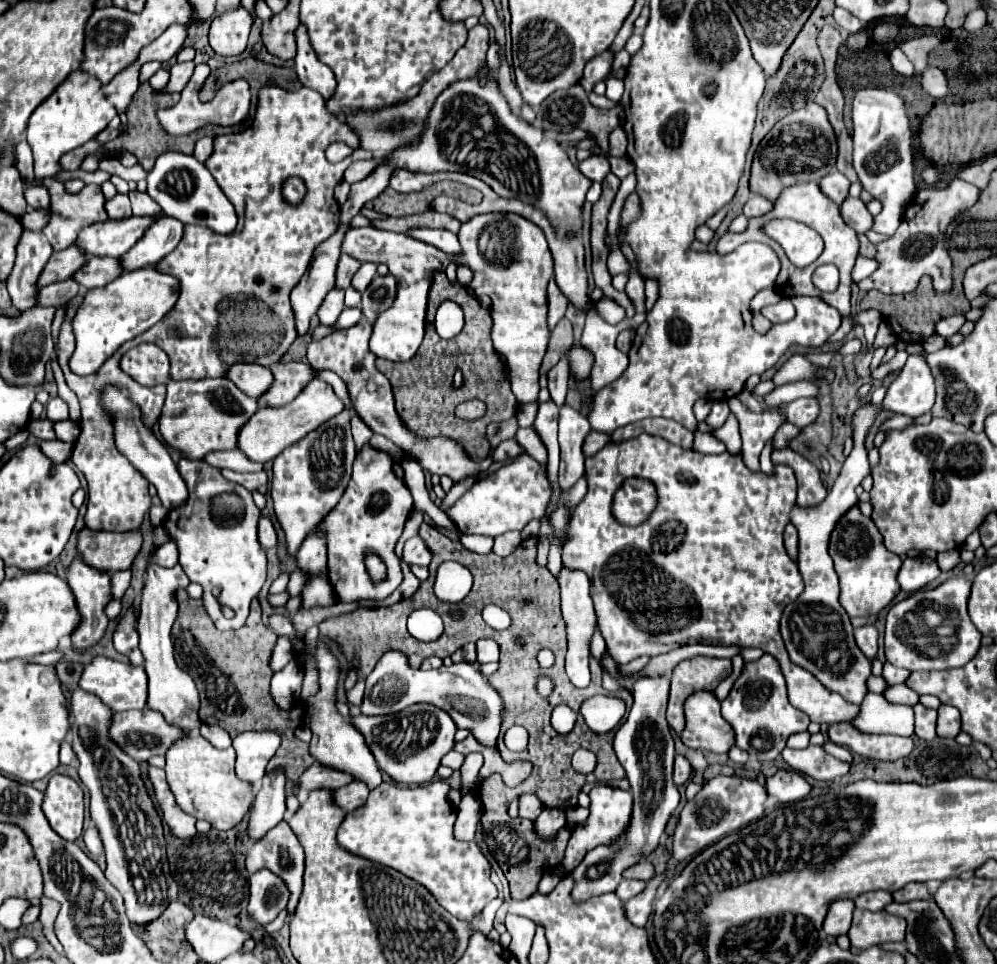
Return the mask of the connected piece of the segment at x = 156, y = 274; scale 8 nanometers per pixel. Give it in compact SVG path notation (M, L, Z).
M155 267L125 271L109 285L89 289L83 305L73 317L77 349L69 361L70 369L82 376L95 373L107 361L107 357L111 357L111 353L115 353L125 341L145 333L149 327L159 323L175 305L177 297L179 281L173 275L157 271Z

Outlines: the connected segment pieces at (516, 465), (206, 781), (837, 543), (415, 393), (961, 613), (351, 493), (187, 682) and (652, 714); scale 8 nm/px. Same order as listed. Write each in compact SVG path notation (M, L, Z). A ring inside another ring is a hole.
M521 453L511 463L489 473L485 479L475 481L473 487L465 491L459 497L459 501L447 511L447 515L461 533L497 537L507 531L519 531L533 519L541 519L551 494L552 488L547 480L547 466L540 465L527 453Z
M201 735L185 737L167 751L167 783L179 807L195 819L205 819L215 829L233 829L243 821L253 805L251 783L235 775L235 749L215 749Z
M853 505L835 525L829 539L829 555L835 563L835 571L839 575L839 601L849 617L869 617L877 615L885 609L899 593L897 571L901 567L901 559L887 551L883 545L883 537L877 531L871 517L865 517L859 511L859 505Z
M435 273L431 293L429 293L429 309L427 309L427 333L423 339L423 345L415 353L413 359L405 363L393 363L387 359L377 359L377 369L391 381L393 397L395 397L395 409L399 411L399 417L409 429L423 437L449 437L457 441L465 453L481 461L491 453L491 443L487 441L485 427L493 421L505 421L511 419L517 411L517 399L511 393L507 369L503 365L501 355L495 351L491 341L491 315L489 309L483 309L469 291L457 283L453 285L445 273ZM443 301L455 301L463 313L465 313L465 327L463 331L453 337L451 341L445 341L435 331L435 313L437 307ZM455 371L463 371L465 375L465 387L453 391L451 381ZM469 399L481 399L487 405L487 415L477 421L461 421L455 417L455 407Z
M953 577L941 583L931 591L917 591L909 599L901 603L901 615L893 613L893 607L887 613L887 627L885 627L885 657L895 667L903 667L909 671L943 671L953 667L963 667L969 663L979 647L981 647L981 633L975 629L967 615L967 599L971 591L971 581L965 577ZM929 609L939 613L939 623L929 627L921 617L919 611Z
M369 445L363 447L353 463L353 477L345 489L337 507L319 523L319 529L327 531L329 547L329 581L343 603L359 599L385 599L403 581L399 557L395 555L395 543L403 533L403 525L413 511L413 497L405 483L393 473L391 457L383 451L375 451ZM367 551L381 557L387 567L387 577L379 583L371 581L365 569Z
M155 563L147 565L145 587L141 593L141 615L139 615L139 649L145 657L145 671L149 677L149 699L147 705L159 713L163 713L165 721L177 725L185 731L197 731L201 727L199 721L199 693L195 689L193 679L181 671L173 657L173 641L171 641L171 625L177 617L177 601L175 591L185 589L189 585L189 577L183 573L181 565L175 567L159 567Z
M639 677L631 685L631 695L635 703L629 711L627 721L615 733L615 753L627 771L627 779L631 783L633 793L631 825L627 827L623 841L617 841L615 845L603 847L599 845L595 851L589 851L587 859L583 859L583 863L577 869L573 869L575 875L573 897L577 901L587 901L595 895L615 891L621 881L621 873L631 865L647 859L657 849L665 825L679 805L679 791L671 779L675 741L671 737L671 729L665 719L669 701L669 679Z

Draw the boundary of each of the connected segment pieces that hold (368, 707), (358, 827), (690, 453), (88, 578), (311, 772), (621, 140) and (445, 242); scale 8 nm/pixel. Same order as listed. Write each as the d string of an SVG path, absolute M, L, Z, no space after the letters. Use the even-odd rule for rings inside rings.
M387 651L375 669L367 677L365 699L361 705L363 715L387 715L399 713L415 703L431 703L445 709L457 727L467 729L481 745L495 747L501 723L503 723L503 699L495 693L489 679L475 663L455 663L453 667L441 667L435 671L411 669L409 661L399 651Z
M443 779L415 787L381 783L367 803L351 813L339 827L337 841L343 849L397 869L421 883L443 909L459 921L471 921L497 897L497 887L489 879L489 861L475 841L459 841L453 835L457 809L447 801L451 785Z
M641 433L639 437L633 437L629 441L621 441L621 443L607 443L601 451L597 451L593 457L585 459L585 477L587 477L587 495L583 497L583 501L579 503L579 507L575 507L575 513L571 515L569 521L569 541L565 543L563 549L563 563L565 567L571 565L571 569L579 569L583 573L589 575L589 579L593 579L595 571L601 571L597 567L603 567L603 593L591 593L593 603L595 603L595 613L597 613L597 625L601 629L601 635L607 643L607 653L613 661L617 663L629 663L639 655L645 657L655 657L661 653L667 653L683 643L693 643L693 641L703 641L703 643L721 643L721 645L741 645L741 647L759 647L765 653L773 655L779 665L781 671L785 675L787 681L787 691L789 691L789 703L793 707L797 707L799 711L807 713L811 717L811 721L815 723L825 723L825 725L833 725L837 721L851 721L859 715L859 705L851 705L851 701L845 701L843 697L839 697L839 693L831 693L823 687L823 683L819 683L819 679L815 675L811 675L809 671L805 671L803 667L795 665L789 655L787 649L783 645L781 633L779 633L779 619L781 613L785 609L785 605L789 605L791 601L795 601L795 597L799 597L803 593L803 579L801 573L797 569L797 563L787 555L785 547L783 547L783 529L789 523L789 513L791 507L795 505L795 493L797 493L797 481L793 471L787 465L775 465L775 475L765 475L765 473L753 473L745 467L741 455L733 457L727 451L721 455L703 455L697 453L693 449L683 449L679 445L673 445L661 437L649 435L649 433ZM627 477L643 477L649 479L655 489L657 489L657 507L651 513L651 517L647 521L643 521L643 525L637 527L627 527L623 523L619 523L613 513L611 513L611 503L613 503L613 495L615 491L623 485L623 481Z
M75 557L73 563L69 565L69 571L67 571L67 583L73 589L79 613L83 617L79 629L75 629L75 633L71 635L73 649L85 651L85 649L93 647L105 635L105 629L107 629L107 623L109 623L109 617L105 615L105 607L113 599L113 595L111 595L111 575L107 571L93 569L87 563L83 563L81 557Z
M317 761L301 775L299 779L299 785L307 791L311 789L323 789L323 787L329 787L329 789L339 789L347 783L355 781L355 777L351 777L349 773L339 773L339 769L327 769L327 765L319 765Z
M617 127L617 129L611 133L609 143L611 143L611 151L609 151L609 155L625 157L625 149L627 149L627 133L625 133L623 127Z
M415 228L409 230L407 234L415 239L421 239L425 243L435 245L437 249L441 249L445 253L459 253L461 251L457 235L451 231L445 231L445 229Z

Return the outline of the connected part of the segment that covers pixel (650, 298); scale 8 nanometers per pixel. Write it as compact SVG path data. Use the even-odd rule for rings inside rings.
M647 279L647 281L645 281L645 309L647 309L647 313L651 311L653 303L657 301L657 293L659 293L659 289L657 289L657 281Z

